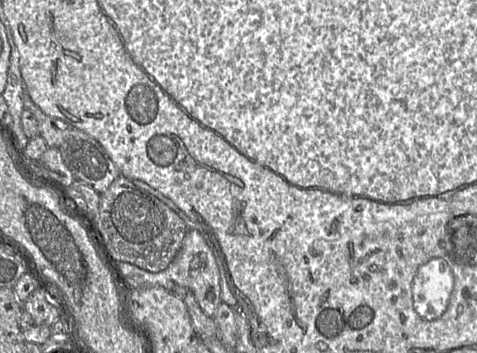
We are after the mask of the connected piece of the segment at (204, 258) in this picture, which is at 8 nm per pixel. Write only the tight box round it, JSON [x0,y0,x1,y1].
[166,229,222,317]

